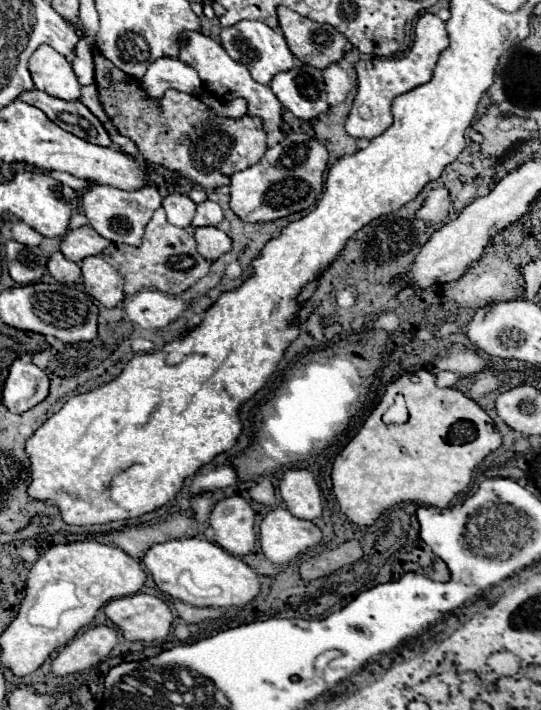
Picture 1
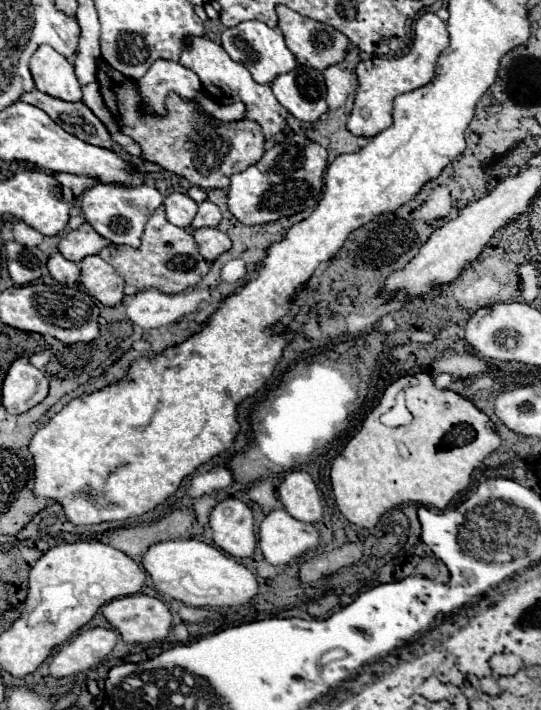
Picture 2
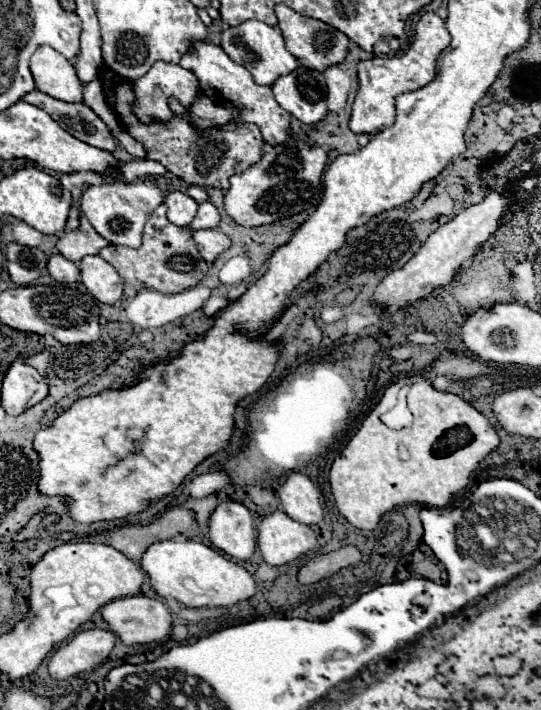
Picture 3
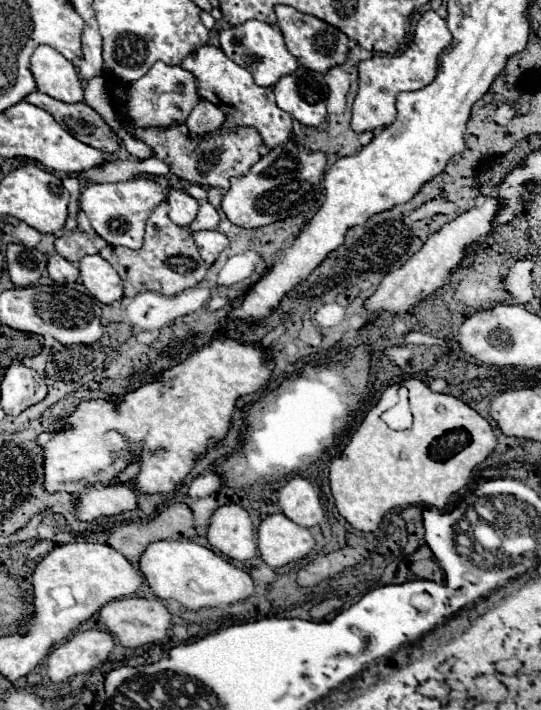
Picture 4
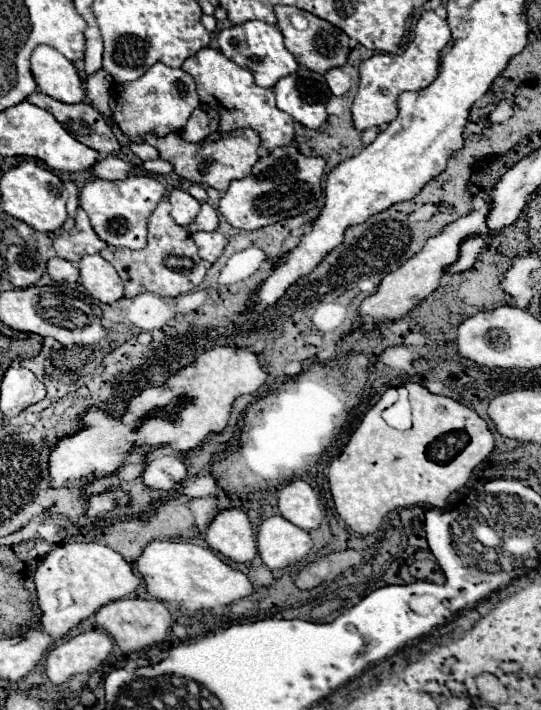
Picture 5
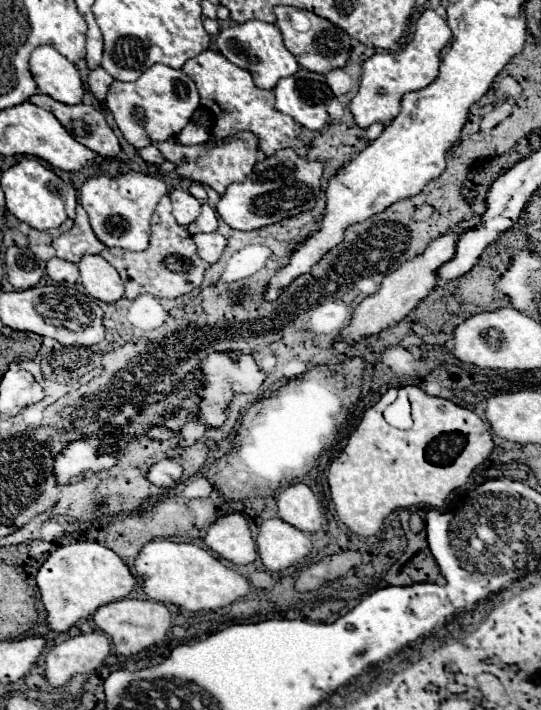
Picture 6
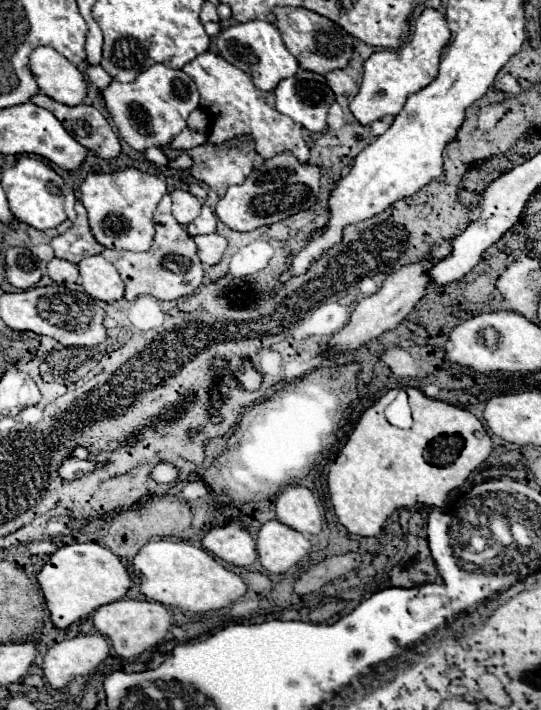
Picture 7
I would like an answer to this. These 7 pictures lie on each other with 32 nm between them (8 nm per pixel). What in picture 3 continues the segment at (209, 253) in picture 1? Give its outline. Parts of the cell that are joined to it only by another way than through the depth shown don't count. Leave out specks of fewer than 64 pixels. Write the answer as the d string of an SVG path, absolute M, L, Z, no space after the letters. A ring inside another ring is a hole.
M206 228L206 230L196 230L194 232L194 240L198 244L200 256L212 264L224 250L230 248L230 238L226 234L222 234L216 228Z

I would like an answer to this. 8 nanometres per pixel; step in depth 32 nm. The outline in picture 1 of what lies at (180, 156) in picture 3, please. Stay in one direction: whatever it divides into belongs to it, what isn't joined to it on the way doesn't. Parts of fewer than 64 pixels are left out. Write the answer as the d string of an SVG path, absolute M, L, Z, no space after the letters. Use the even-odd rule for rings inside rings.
M102 52L94 54L94 68L104 112L116 130L138 146L140 156L156 166L178 172L204 188L216 188L230 184L234 172L256 164L268 150L262 120L256 116L224 118L212 112L198 96L178 90L166 90L162 98L150 98L138 78L118 70Z

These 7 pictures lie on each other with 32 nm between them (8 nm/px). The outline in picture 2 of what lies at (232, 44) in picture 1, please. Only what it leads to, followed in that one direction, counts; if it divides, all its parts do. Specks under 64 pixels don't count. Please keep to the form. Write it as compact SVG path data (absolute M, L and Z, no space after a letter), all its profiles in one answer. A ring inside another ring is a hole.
M258 20L240 22L238 26L226 28L222 32L222 48L228 52L228 56L234 62L244 64L258 84L270 84L278 74L290 72L298 64L296 58L292 56L292 52L288 52L288 46L284 42L282 32L278 28L270 28Z

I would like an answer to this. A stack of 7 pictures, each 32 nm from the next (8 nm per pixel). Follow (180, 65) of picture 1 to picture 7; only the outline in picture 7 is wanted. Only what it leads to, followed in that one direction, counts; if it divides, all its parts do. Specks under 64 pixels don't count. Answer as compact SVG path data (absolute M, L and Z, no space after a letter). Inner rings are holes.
M154 64L130 84L112 82L104 92L104 102L120 136L134 150L144 152L150 146L164 146L172 142L186 128L190 112L198 108L198 90L194 80L182 70Z

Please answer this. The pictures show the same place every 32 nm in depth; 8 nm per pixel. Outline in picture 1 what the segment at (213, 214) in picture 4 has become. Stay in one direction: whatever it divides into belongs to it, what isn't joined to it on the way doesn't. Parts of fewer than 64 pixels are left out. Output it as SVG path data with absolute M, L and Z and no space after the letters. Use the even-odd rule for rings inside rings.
M206 200L202 204L198 204L196 208L196 216L192 220L192 226L194 228L200 228L200 226L216 226L220 220L222 220L222 208L212 202L212 200Z

